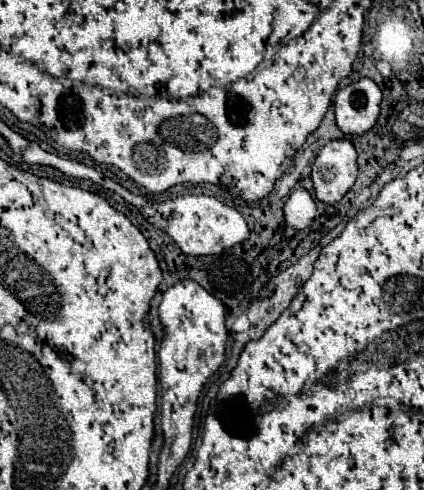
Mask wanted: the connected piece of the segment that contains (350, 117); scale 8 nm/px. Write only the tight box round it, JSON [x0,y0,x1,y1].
[333,78,381,134]

